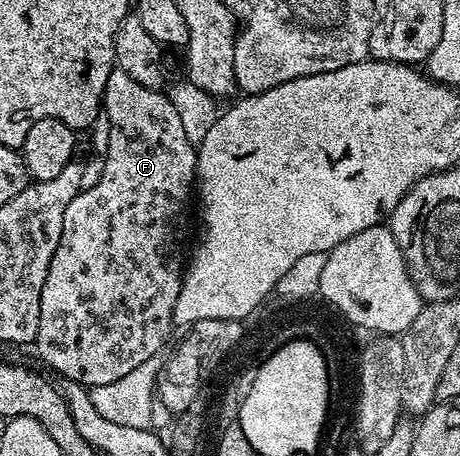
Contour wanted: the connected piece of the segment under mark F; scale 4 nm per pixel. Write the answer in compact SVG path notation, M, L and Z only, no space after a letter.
M115 68L109 74L109 82L105 82L105 90L103 91L103 106L101 109L102 115L107 116L107 153L101 156L103 169L101 170L101 178L97 182L97 186L92 188L84 188L82 192L77 194L77 198L73 198L73 202L69 202L69 210L65 210L65 222L61 230L61 242L57 246L57 250L53 254L53 262L49 262L49 270L45 278L45 286L41 286L41 318L39 319L39 329L35 335L34 351L39 351L39 356L52 368L55 372L60 372L60 377L63 380L72 380L78 384L86 386L88 389L96 388L97 386L105 386L109 382L117 382L117 378L125 378L125 374L129 374L129 370L133 370L136 366L141 366L141 362L146 362L149 358L153 358L153 354L163 352L168 347L167 335L173 329L173 321L175 318L175 307L177 306L177 298L181 294L181 286L183 285L183 273L185 271L185 252L179 249L179 243L183 240L183 227L187 224L187 216L183 211L187 208L187 199L192 199L193 185L195 179L195 158L197 155L196 145L191 144L185 136L185 129L181 124L181 115L175 111L170 95L164 94L158 88L146 88L141 86L141 82L133 82L133 78L129 78L129 74L125 74L125 70Z

